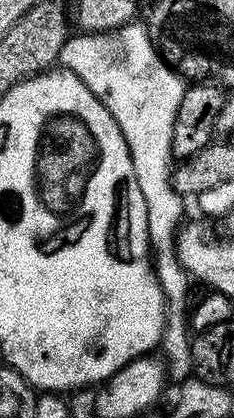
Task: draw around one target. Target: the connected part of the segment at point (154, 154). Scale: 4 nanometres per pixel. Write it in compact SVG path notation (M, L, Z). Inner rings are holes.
M132 20L126 26L120 26L115 33L111 32L75 32L68 37L59 50L58 65L64 70L73 72L109 108L113 120L117 120L117 126L121 128L121 136L125 136L125 144L131 153L133 160L133 172L137 176L137 188L141 188L141 196L145 196L145 212L147 213L147 227L149 228L149 244L151 245L151 260L155 267L155 275L163 289L163 299L167 301L167 317L184 317L188 309L187 293L193 285L183 265L177 256L177 239L184 225L183 202L184 195L179 194L171 183L173 162L171 159L171 144L173 142L173 124L177 120L179 105L183 99L185 82L180 75L168 66L167 61L155 48L151 41L148 27Z

